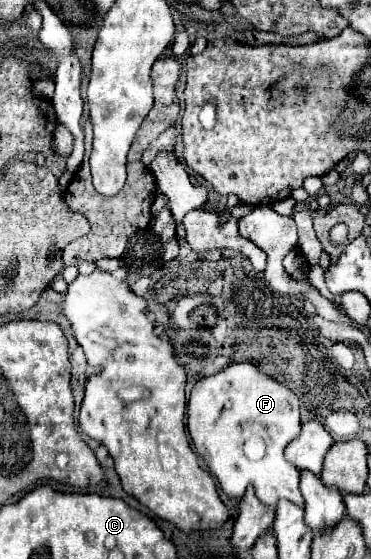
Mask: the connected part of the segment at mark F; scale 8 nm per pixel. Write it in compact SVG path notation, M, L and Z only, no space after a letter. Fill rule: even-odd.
M250 362L230 364L226 370L212 374L212 376L204 376L194 384L186 414L188 414L186 428L192 436L196 454L200 454L208 470L218 478L220 488L230 498L242 498L246 486L252 484L258 500L264 502L266 506L276 508L278 500L282 498L298 506L304 506L304 498L298 488L300 472L294 466L290 466L290 462L286 462L284 458L286 444L292 438L296 438L300 432L300 402L298 402L298 396L290 388L266 376L258 366Z

